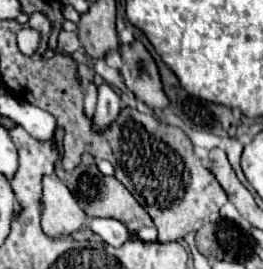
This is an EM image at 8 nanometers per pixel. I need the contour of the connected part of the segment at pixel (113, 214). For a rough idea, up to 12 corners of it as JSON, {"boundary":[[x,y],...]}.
{"boundary":[[90,154],[56,176],[90,218],[116,218],[130,230],[150,214]]}

